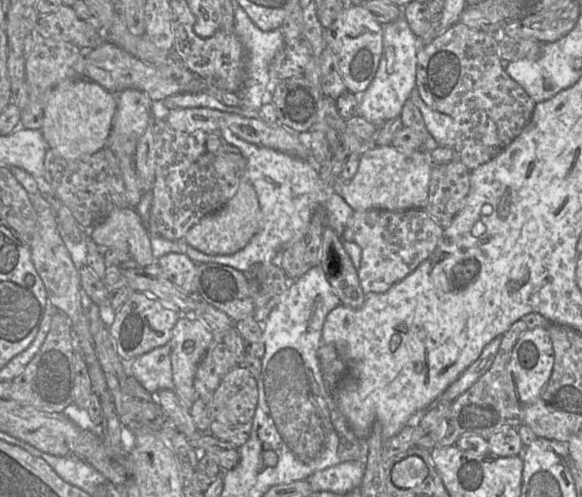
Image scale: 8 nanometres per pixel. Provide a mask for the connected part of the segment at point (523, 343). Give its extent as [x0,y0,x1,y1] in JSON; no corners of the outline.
[509,328,554,403]

